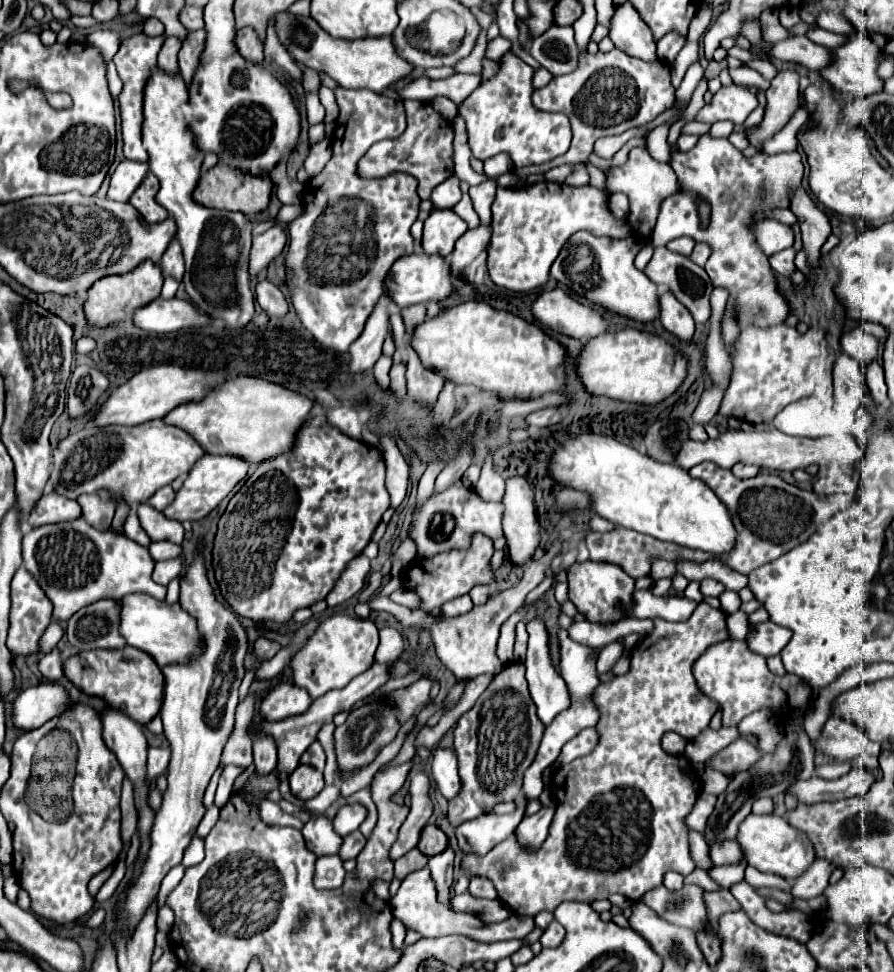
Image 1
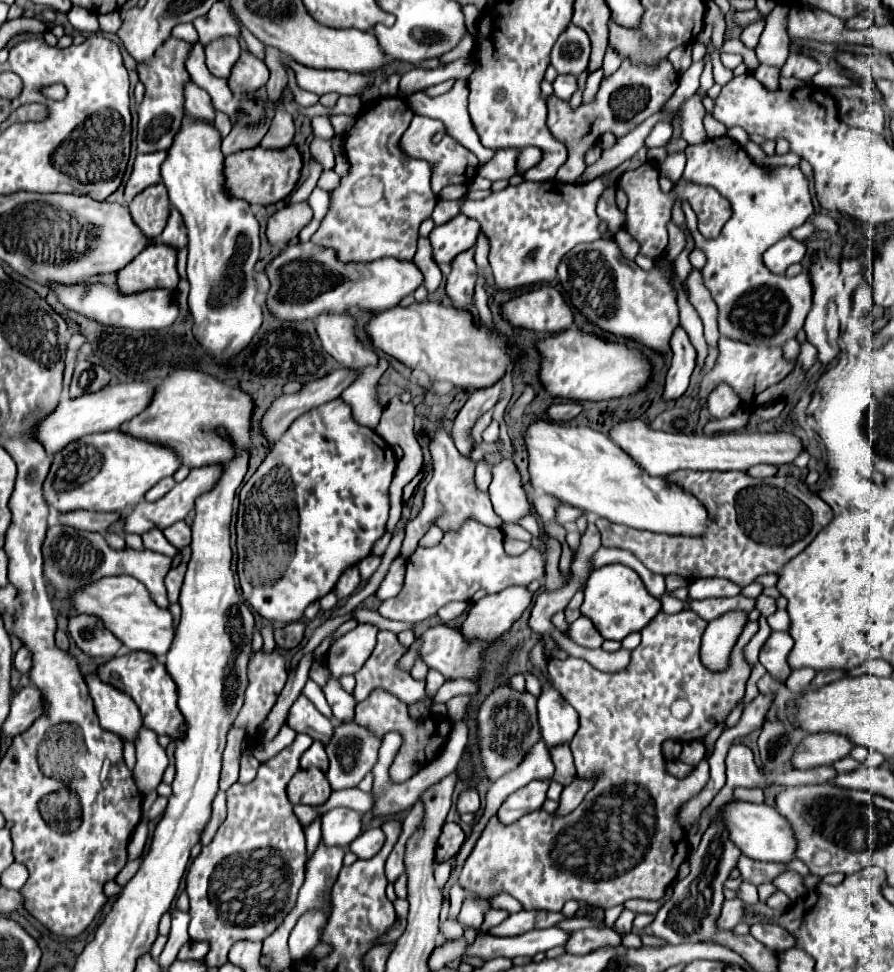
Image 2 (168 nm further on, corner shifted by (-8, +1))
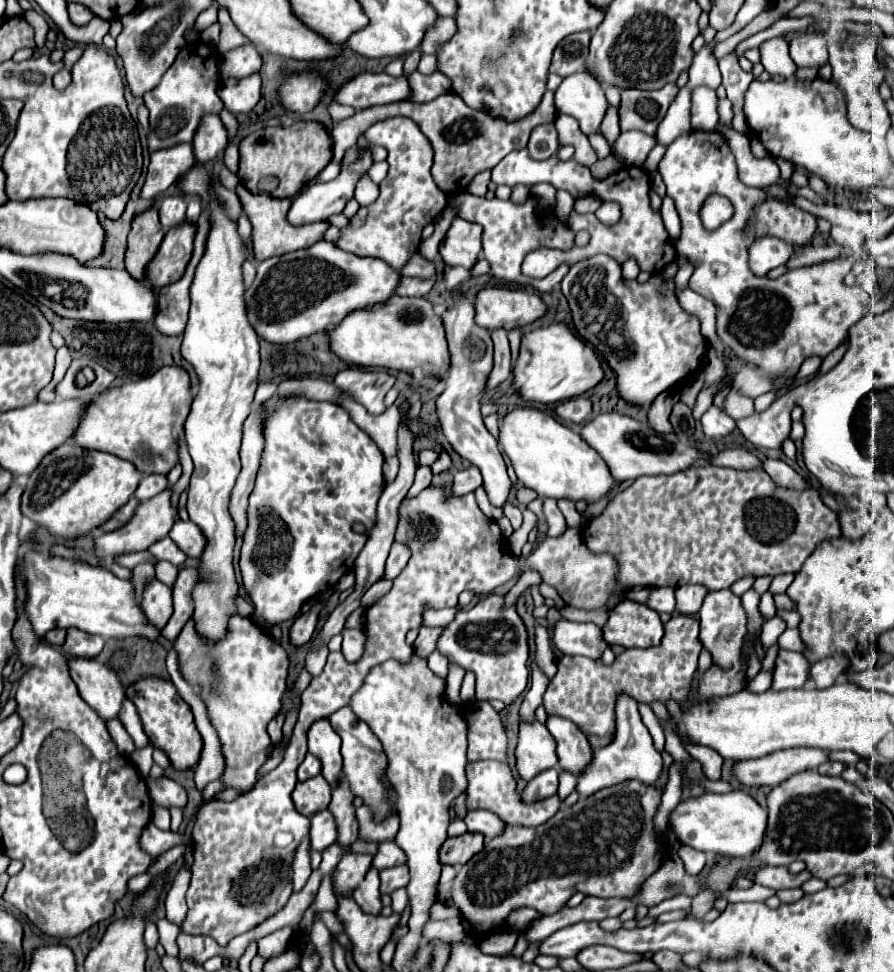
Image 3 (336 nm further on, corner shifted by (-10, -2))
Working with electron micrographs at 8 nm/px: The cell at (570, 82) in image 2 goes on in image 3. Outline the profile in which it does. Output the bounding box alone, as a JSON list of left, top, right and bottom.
[556,72,608,134]

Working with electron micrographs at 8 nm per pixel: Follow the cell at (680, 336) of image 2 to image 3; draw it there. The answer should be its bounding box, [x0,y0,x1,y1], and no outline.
[648,390,680,432]

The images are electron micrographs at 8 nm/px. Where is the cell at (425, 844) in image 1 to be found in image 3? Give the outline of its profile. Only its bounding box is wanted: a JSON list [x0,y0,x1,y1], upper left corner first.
[440,834,484,866]

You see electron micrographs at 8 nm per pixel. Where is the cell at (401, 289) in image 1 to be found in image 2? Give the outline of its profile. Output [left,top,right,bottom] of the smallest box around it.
[266,243,424,321]

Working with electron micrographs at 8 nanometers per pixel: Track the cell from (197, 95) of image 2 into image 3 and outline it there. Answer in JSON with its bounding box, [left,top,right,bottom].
[192,116,228,162]

